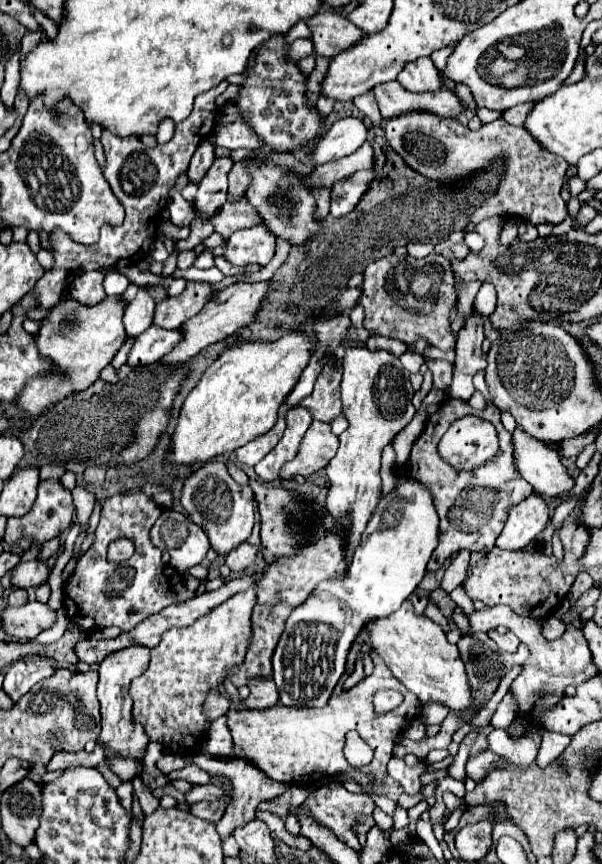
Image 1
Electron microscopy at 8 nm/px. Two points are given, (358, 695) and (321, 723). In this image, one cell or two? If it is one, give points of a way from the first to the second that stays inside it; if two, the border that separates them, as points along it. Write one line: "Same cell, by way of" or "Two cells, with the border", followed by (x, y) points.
Same cell, by way of (344, 716)

